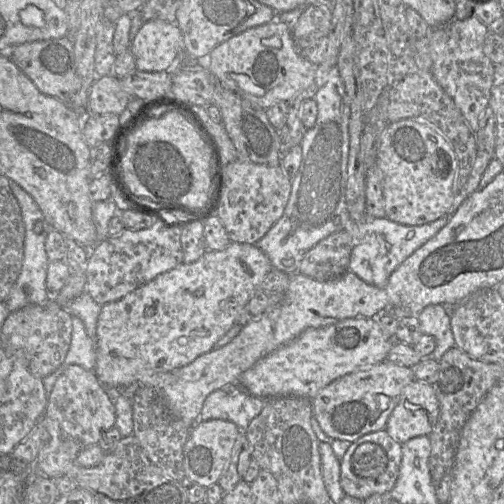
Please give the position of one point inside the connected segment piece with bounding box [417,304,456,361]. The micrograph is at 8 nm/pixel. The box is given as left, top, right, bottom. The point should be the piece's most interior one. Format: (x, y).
(434, 320)

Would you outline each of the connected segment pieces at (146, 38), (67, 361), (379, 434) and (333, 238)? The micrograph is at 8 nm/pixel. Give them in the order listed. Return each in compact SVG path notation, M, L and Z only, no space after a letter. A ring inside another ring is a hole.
M161 20L144 22L129 51L137 70L142 72L177 70L188 61L180 28L176 23Z
M72 316L71 342L63 363L51 374L42 378L47 398L57 378L72 364L90 371L94 371L96 364L95 345L89 338L82 320L77 316Z
M383 429L365 434L350 443L340 459L340 485L345 495L365 500L373 494L383 495L395 485L401 466L401 444Z
M344 230L332 233L305 254L298 271L320 281L339 278L349 271L352 248L350 233Z

